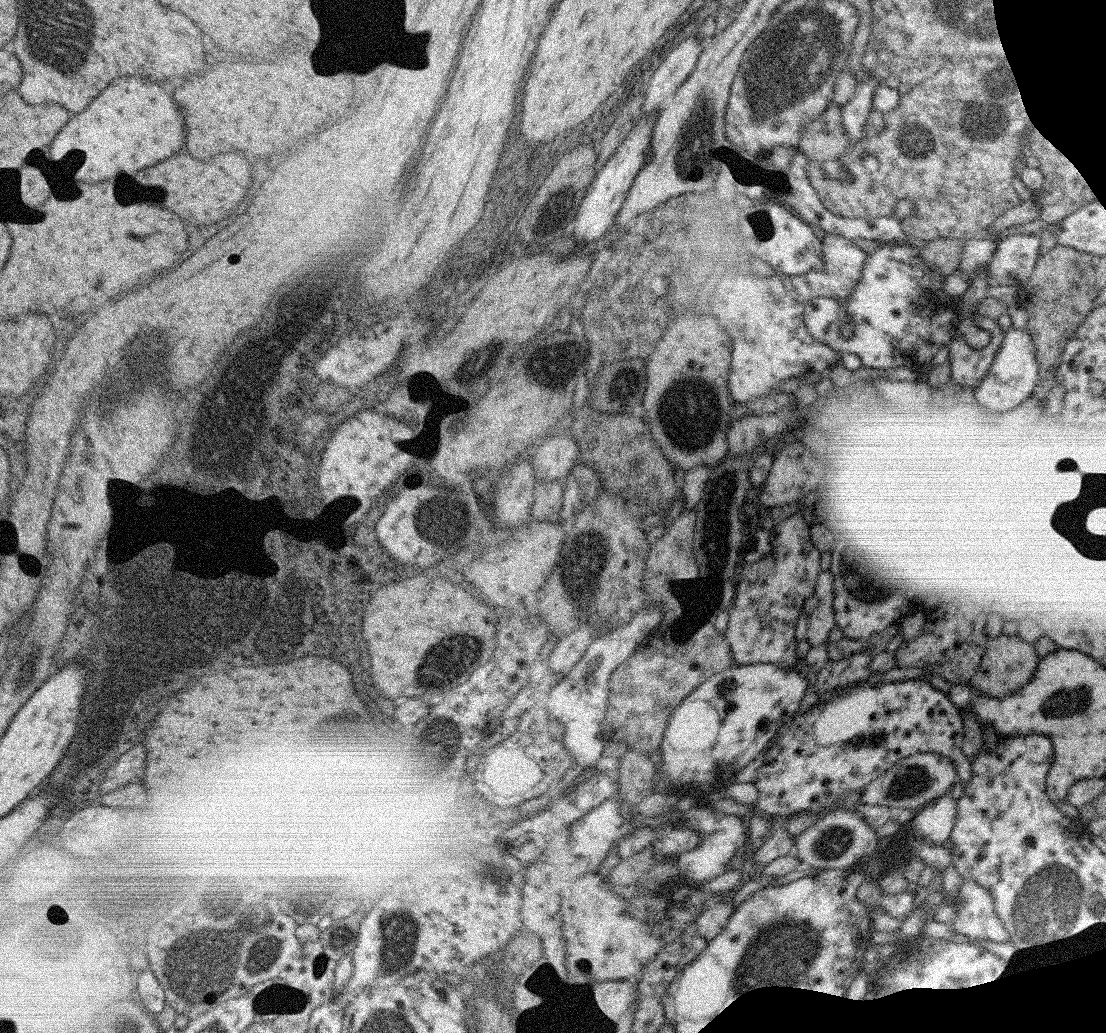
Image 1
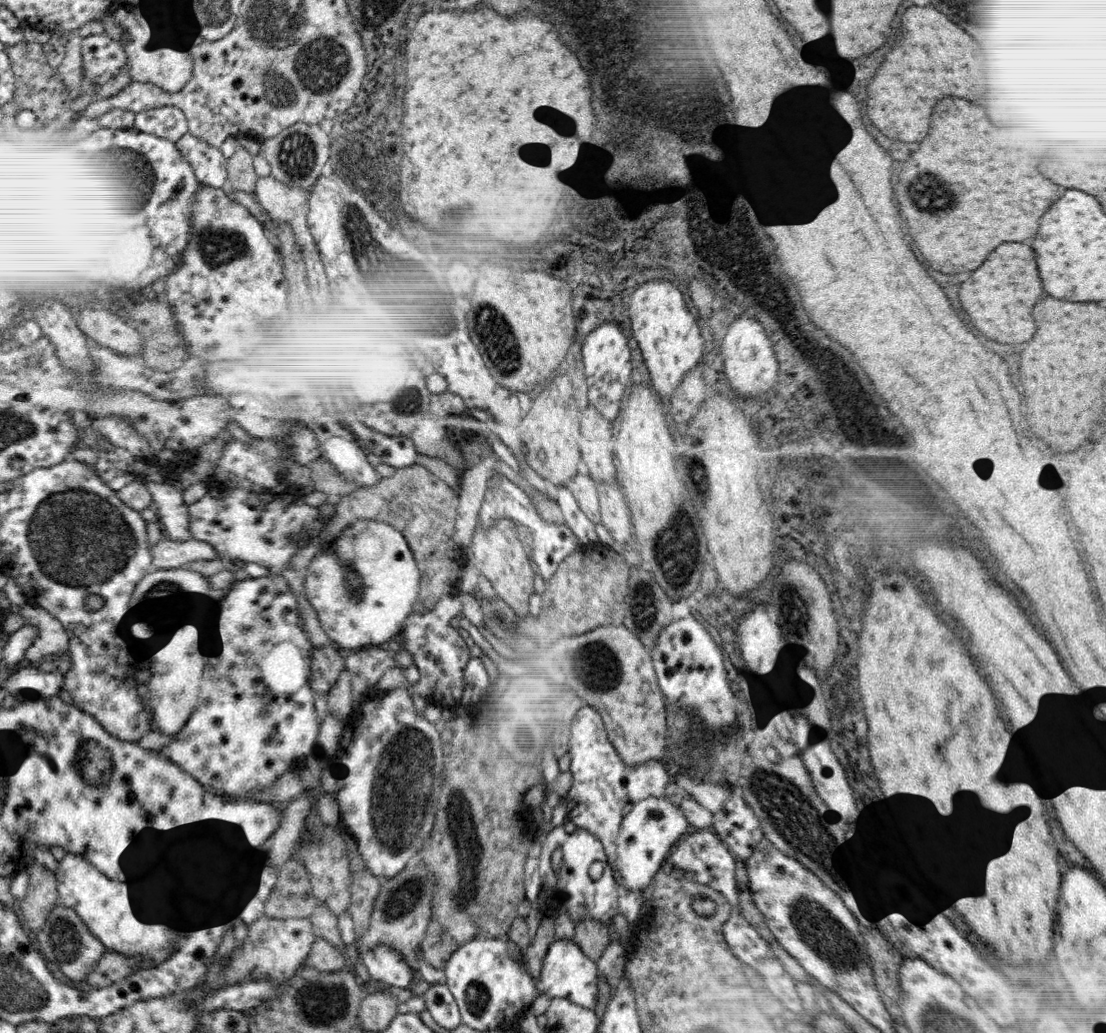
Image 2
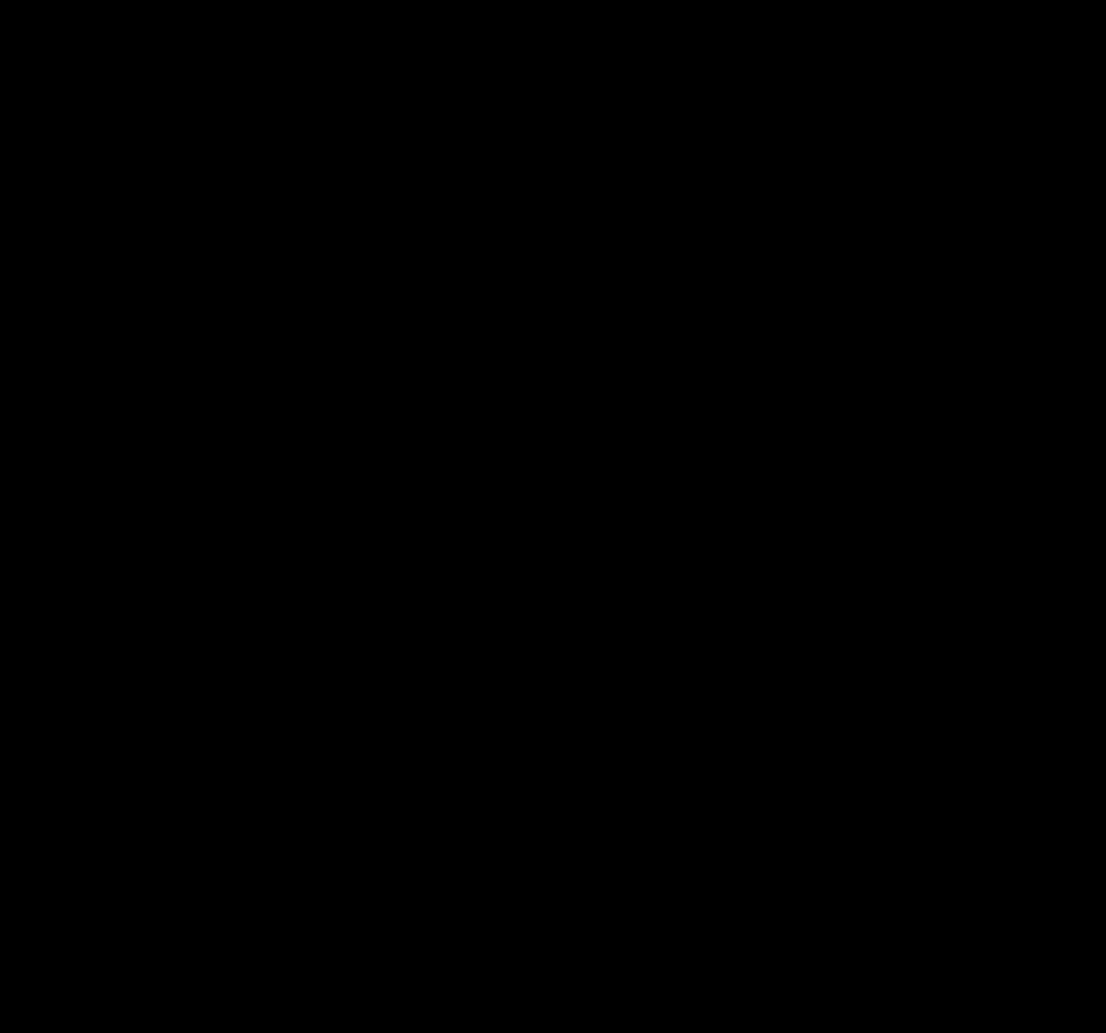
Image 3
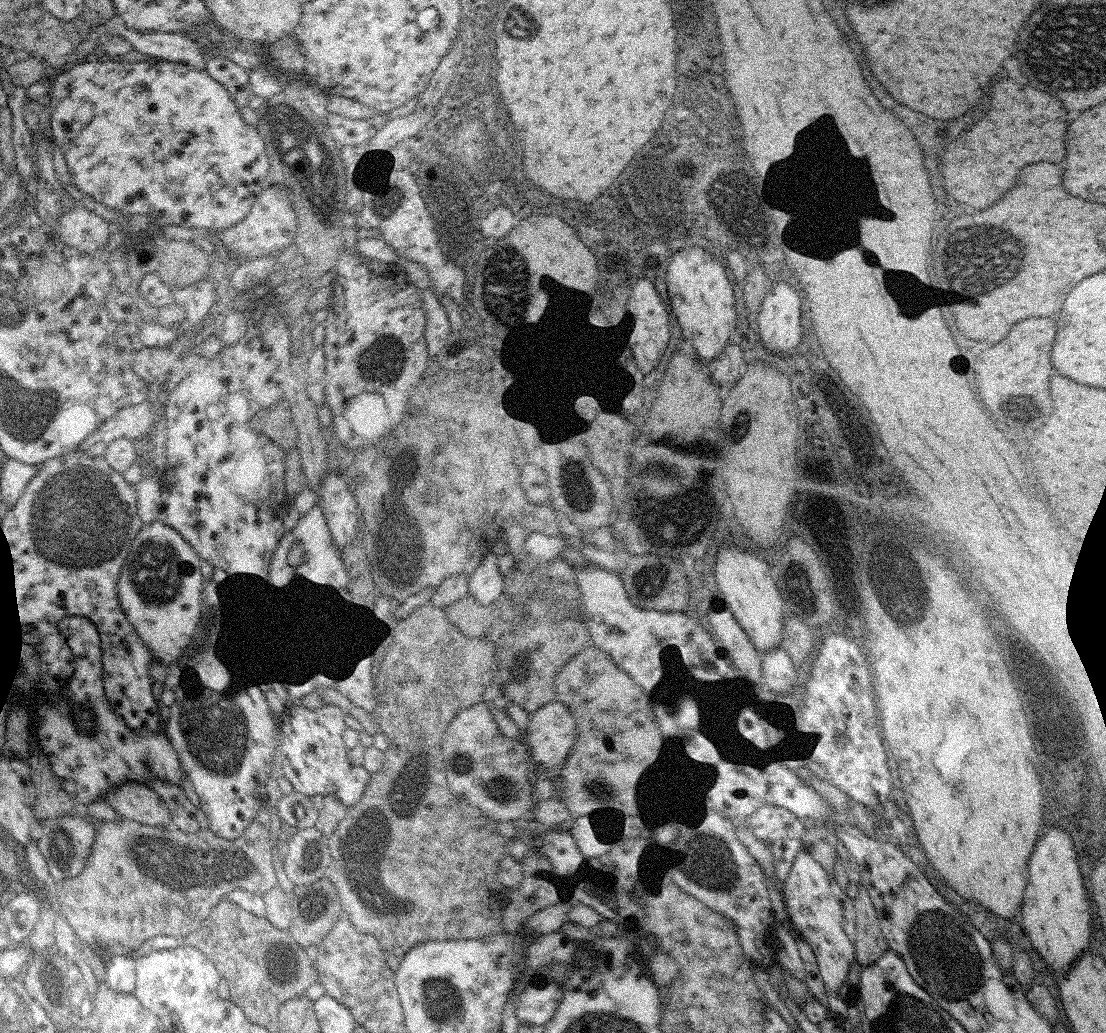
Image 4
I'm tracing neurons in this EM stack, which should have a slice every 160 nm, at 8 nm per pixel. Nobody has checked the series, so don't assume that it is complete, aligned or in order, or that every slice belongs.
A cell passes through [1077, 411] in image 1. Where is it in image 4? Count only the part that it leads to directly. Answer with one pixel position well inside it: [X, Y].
[335, 1023]

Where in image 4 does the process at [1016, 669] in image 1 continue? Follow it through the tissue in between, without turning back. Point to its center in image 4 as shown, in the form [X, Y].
[136, 803]

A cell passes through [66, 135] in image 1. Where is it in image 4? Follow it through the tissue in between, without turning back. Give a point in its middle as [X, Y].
[1103, 342]

